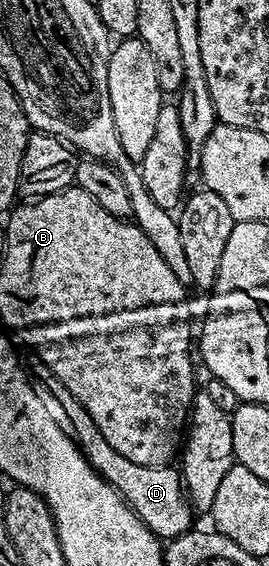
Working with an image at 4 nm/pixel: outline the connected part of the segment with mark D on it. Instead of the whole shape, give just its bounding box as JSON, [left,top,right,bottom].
[48,377,194,541]

